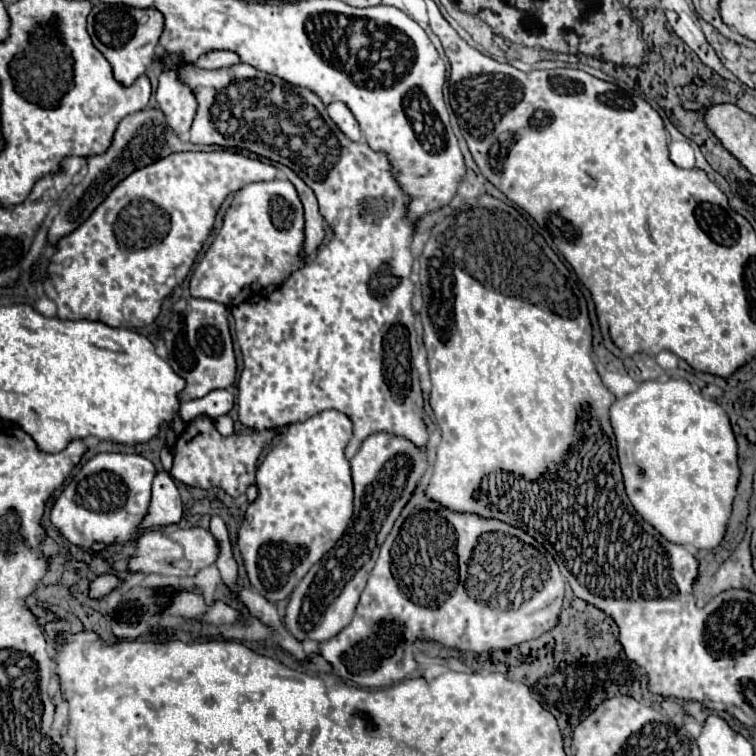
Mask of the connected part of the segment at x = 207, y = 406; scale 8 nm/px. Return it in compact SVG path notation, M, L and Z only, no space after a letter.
M212 390L210 394L206 394L202 398L184 402L180 408L180 416L186 422L190 422L198 416L210 416L214 420L222 414L228 414L232 406L234 406L234 396L230 394L230 390Z

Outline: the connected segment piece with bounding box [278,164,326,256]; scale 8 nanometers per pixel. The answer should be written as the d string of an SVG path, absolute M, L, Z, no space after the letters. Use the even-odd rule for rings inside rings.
M278 164L278 168L288 176L288 180L296 186L296 190L298 190L298 196L300 196L300 200L302 200L302 204L304 204L304 214L306 214L306 228L304 228L304 232L306 232L306 242L304 242L304 256L306 254L312 254L320 244L322 244L322 240L324 240L324 218L322 218L322 214L318 212L318 202L316 202L316 196L314 196L314 192L302 182L302 178L298 178L298 174L294 174L288 166L282 166L282 164Z

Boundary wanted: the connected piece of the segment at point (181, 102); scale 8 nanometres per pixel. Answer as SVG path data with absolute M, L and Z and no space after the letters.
M166 68L158 78L156 102L166 116L168 126L176 132L188 132L196 114L196 98L192 90L178 78L174 68Z

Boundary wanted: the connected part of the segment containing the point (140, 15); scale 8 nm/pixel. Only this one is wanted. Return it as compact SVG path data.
M94 4L88 14L88 34L94 46L114 68L114 78L130 86L152 64L154 48L164 30L164 16L156 8L130 8L122 4Z

